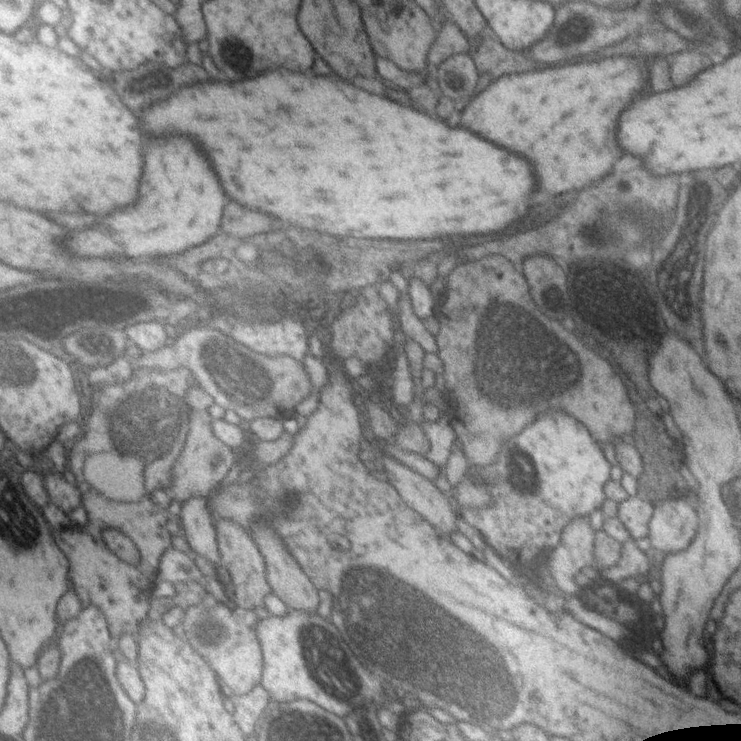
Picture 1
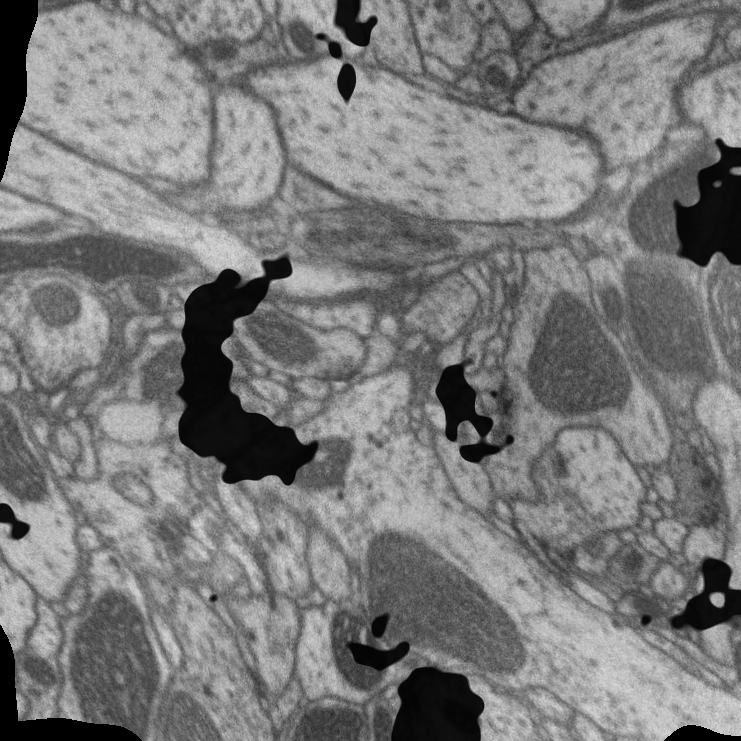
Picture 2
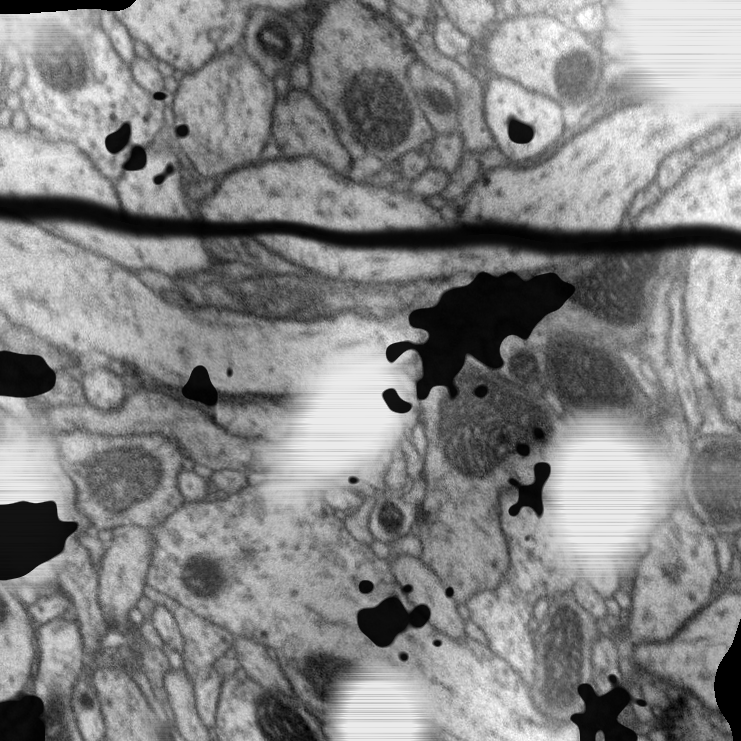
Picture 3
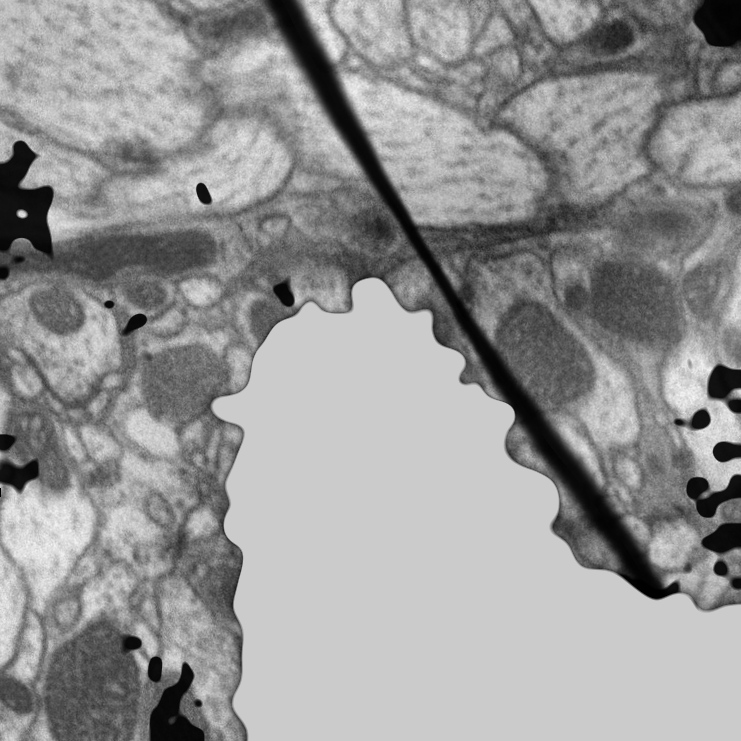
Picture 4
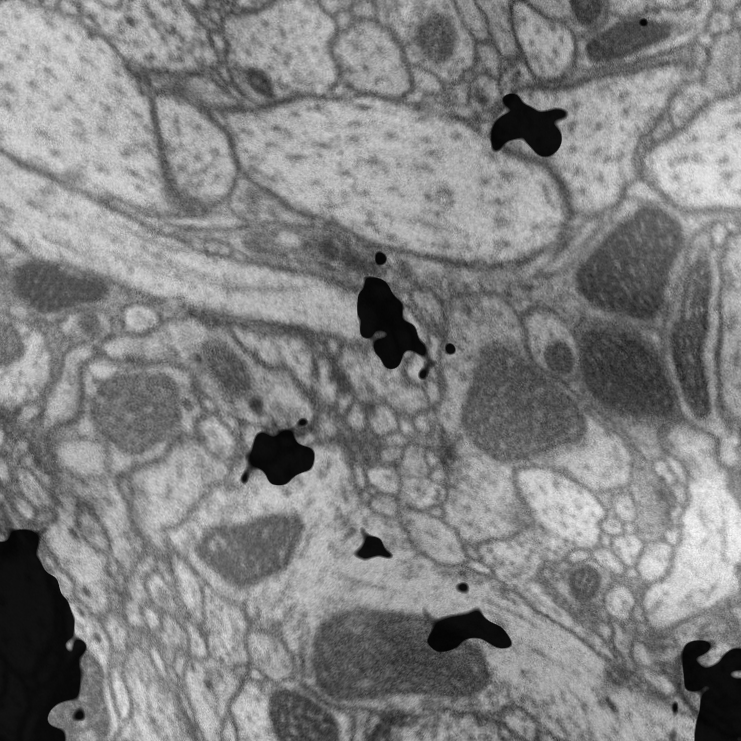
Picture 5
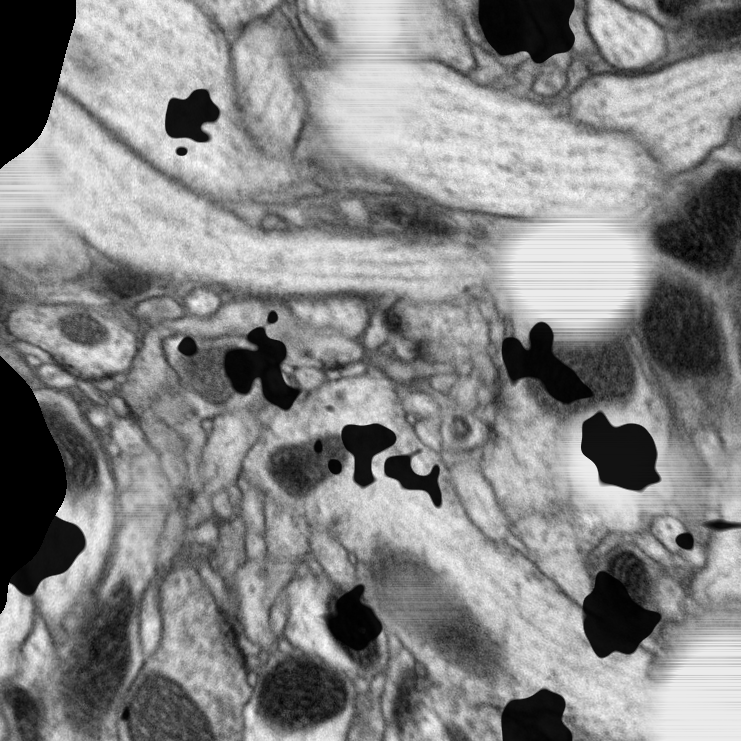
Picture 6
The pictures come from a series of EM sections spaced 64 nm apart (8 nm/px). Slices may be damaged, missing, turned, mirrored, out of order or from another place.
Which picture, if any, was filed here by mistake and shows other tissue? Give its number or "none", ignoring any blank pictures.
none

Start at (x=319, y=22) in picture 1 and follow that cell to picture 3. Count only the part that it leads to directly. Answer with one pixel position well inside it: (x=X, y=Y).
(x=301, y=129)

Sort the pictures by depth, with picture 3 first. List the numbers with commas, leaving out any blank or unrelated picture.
3, 6, 5, 2, 1, 4

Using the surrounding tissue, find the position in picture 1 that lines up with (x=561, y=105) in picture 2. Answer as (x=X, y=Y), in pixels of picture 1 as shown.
(x=514, y=121)

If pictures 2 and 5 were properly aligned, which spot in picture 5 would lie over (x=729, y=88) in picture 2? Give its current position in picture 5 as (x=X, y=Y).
(x=675, y=156)

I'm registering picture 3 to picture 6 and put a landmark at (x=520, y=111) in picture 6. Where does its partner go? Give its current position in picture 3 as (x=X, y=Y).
(x=396, y=213)

